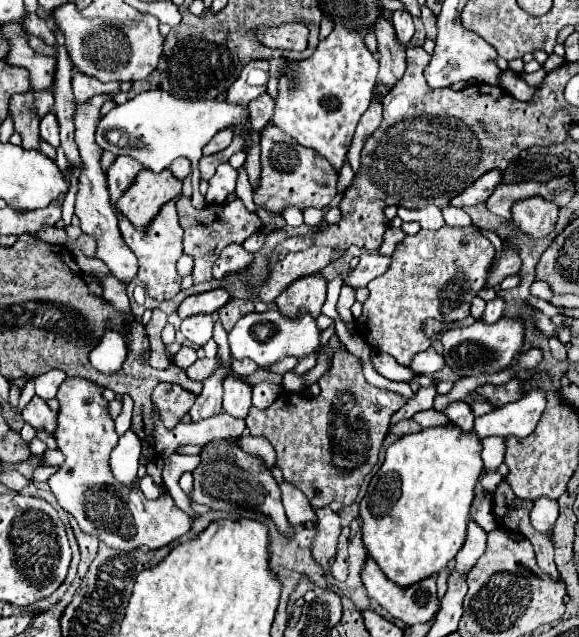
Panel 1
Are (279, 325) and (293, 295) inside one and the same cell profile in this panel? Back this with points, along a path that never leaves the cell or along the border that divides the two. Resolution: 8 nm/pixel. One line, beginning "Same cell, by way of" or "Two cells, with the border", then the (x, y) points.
Two cells, with the border (274, 305), (284, 316), (289, 318), (302, 317), (305, 313), (309, 313), (310, 316), (316, 319)

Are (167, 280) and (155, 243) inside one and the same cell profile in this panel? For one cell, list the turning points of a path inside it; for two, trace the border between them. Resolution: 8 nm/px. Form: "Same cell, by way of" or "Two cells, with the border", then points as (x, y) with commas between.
Same cell, by way of (157, 262)

